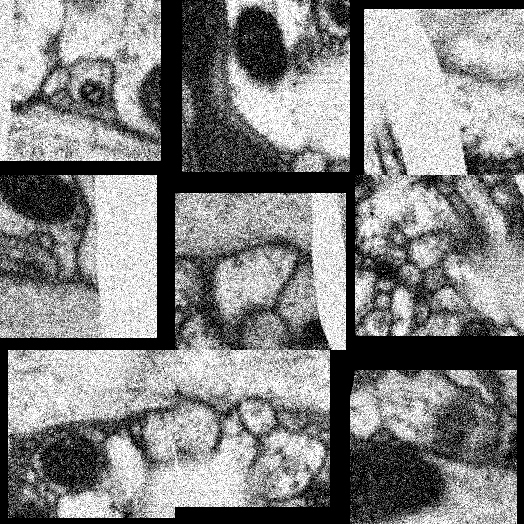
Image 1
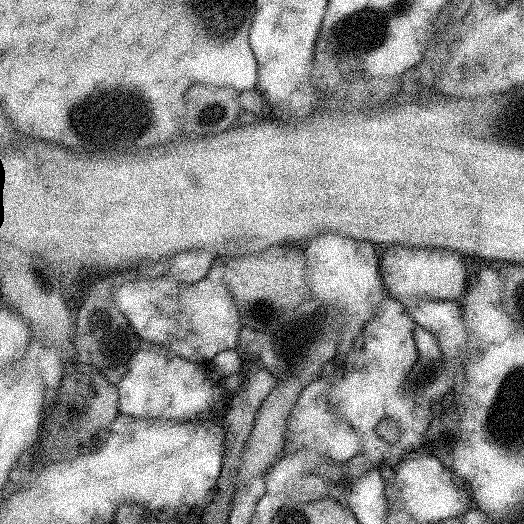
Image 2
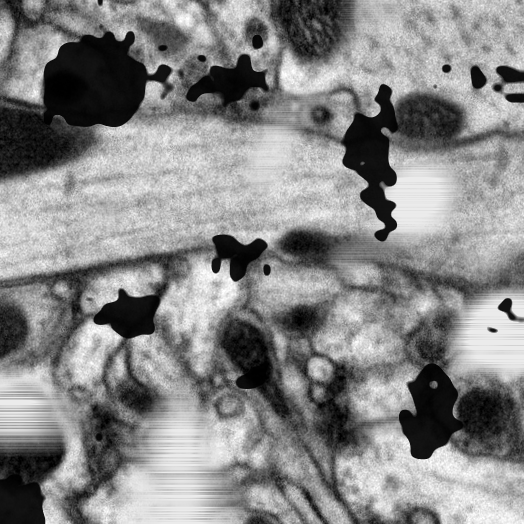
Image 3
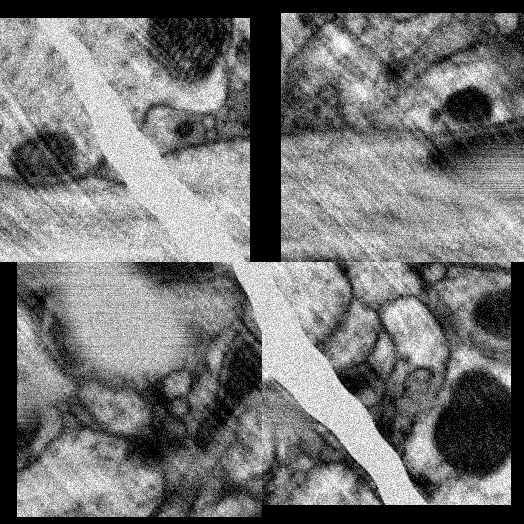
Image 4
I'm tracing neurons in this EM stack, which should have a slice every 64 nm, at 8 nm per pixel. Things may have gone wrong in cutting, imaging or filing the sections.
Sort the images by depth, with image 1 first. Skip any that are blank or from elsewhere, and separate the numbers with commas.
1, 2, 3, 4

